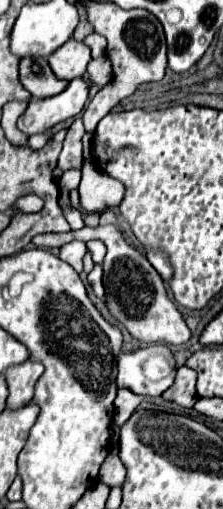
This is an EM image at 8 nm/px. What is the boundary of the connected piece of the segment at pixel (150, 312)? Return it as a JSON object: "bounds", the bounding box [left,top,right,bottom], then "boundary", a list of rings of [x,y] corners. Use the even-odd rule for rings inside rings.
{"bounds":[32,226,190,346],"boundary":[[[84,226],[80,230],[70,230],[64,234],[38,234],[34,236],[32,242],[38,248],[52,248],[54,244],[66,244],[72,240],[88,242],[92,238],[102,240],[108,248],[104,256],[104,290],[106,290],[106,306],[110,314],[142,344],[160,342],[160,344],[178,346],[188,342],[190,330],[182,314],[174,306],[174,302],[170,302],[170,298],[166,296],[166,288],[160,274],[152,268],[152,264],[140,250],[126,244],[126,240],[122,238],[116,226],[96,226],[96,228]]]}

